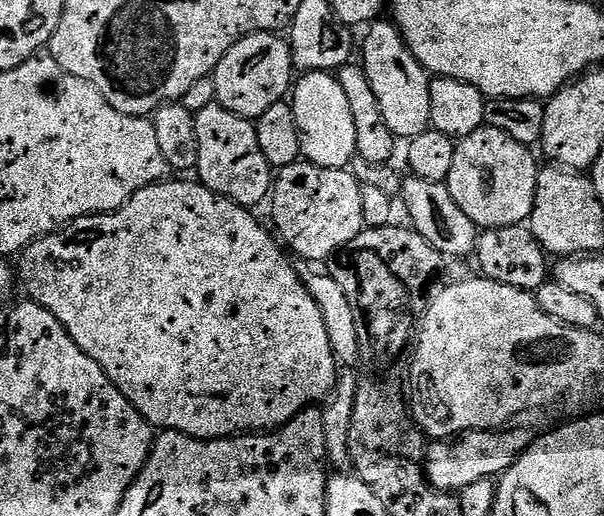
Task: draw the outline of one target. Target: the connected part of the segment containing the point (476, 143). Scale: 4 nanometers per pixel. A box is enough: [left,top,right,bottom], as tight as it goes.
[445,126,540,230]

